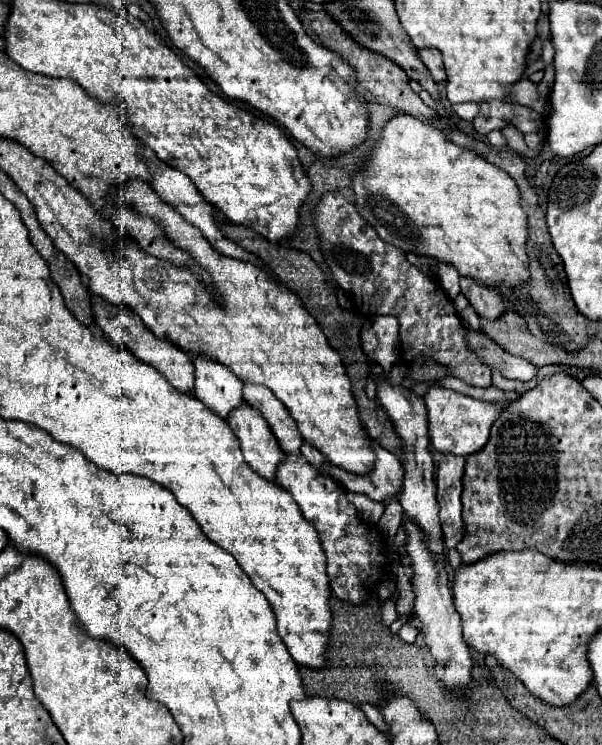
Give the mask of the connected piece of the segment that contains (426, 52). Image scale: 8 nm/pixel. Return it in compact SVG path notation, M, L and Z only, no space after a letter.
M417 49L417 53L419 53L419 59L425 63L425 67L429 69L431 77L437 83L443 83L447 77L445 77L445 67L443 67L441 53L437 49Z

